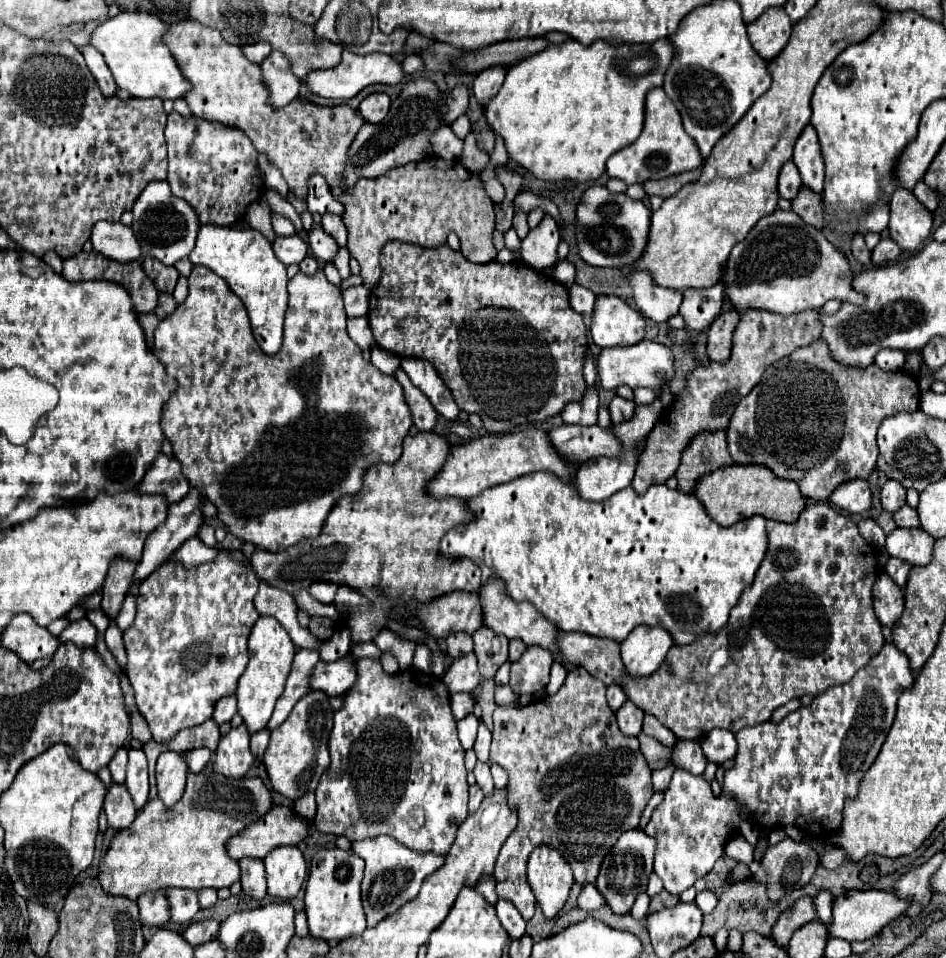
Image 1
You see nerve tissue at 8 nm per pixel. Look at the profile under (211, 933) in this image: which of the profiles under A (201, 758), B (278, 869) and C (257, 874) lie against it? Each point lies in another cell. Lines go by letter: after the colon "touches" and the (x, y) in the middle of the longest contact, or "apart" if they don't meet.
A: apart
B: apart
C: apart

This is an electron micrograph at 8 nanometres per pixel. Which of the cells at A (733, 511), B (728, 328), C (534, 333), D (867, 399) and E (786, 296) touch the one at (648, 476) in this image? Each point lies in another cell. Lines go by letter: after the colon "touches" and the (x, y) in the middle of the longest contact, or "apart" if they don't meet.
A: apart
B: touches (732, 345)
C: apart
D: touches (763, 373)
E: touches (778, 312)

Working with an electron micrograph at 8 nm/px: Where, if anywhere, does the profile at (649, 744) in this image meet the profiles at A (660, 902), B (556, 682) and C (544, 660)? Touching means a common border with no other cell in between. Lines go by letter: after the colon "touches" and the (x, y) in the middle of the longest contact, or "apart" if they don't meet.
A: apart
B: apart
C: apart

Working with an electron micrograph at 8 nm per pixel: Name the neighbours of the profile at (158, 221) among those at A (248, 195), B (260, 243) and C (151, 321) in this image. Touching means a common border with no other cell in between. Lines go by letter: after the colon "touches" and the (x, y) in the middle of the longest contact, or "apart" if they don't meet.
A: touches (184, 200)
B: touches (195, 240)
C: apart

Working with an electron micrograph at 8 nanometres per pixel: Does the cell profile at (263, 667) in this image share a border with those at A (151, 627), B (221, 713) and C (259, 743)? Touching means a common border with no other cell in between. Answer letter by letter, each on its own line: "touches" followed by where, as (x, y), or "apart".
A: touches (247, 654)
B: touches (236, 702)
C: touches (258, 730)

